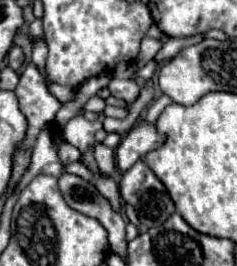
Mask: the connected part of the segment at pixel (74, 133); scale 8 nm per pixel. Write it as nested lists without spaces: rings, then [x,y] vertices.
[[[81,115],[69,119],[69,123],[63,127],[63,136],[65,140],[77,147],[82,152],[81,161],[91,169],[95,171],[97,169],[97,163],[93,159],[93,145],[97,143],[95,141],[95,133],[103,127],[103,123],[99,119],[95,121],[89,121]]]

